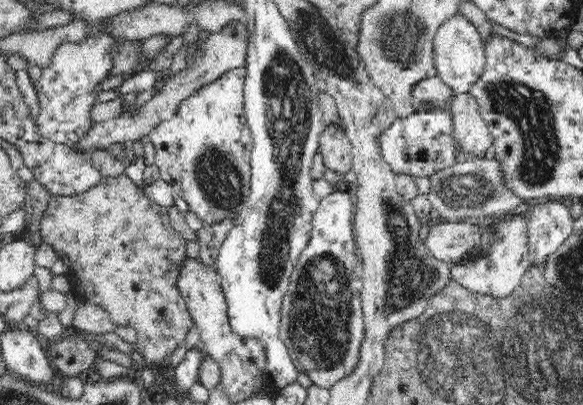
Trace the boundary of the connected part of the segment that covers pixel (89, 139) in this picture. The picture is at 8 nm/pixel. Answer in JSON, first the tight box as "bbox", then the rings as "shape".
{"bbox":[70,22,246,157],"shape":[[[230,22],[202,41],[200,48],[194,52],[193,63],[170,76],[163,89],[140,108],[134,109],[132,106],[129,110],[122,111],[117,118],[92,123],[91,128],[76,143],[70,145],[70,148],[76,154],[91,157],[97,150],[108,151],[112,144],[122,145],[124,142],[134,143],[141,140],[143,136],[150,135],[158,124],[176,116],[179,106],[197,90],[218,80],[226,71],[244,67],[245,62],[246,25],[243,22]]]}

